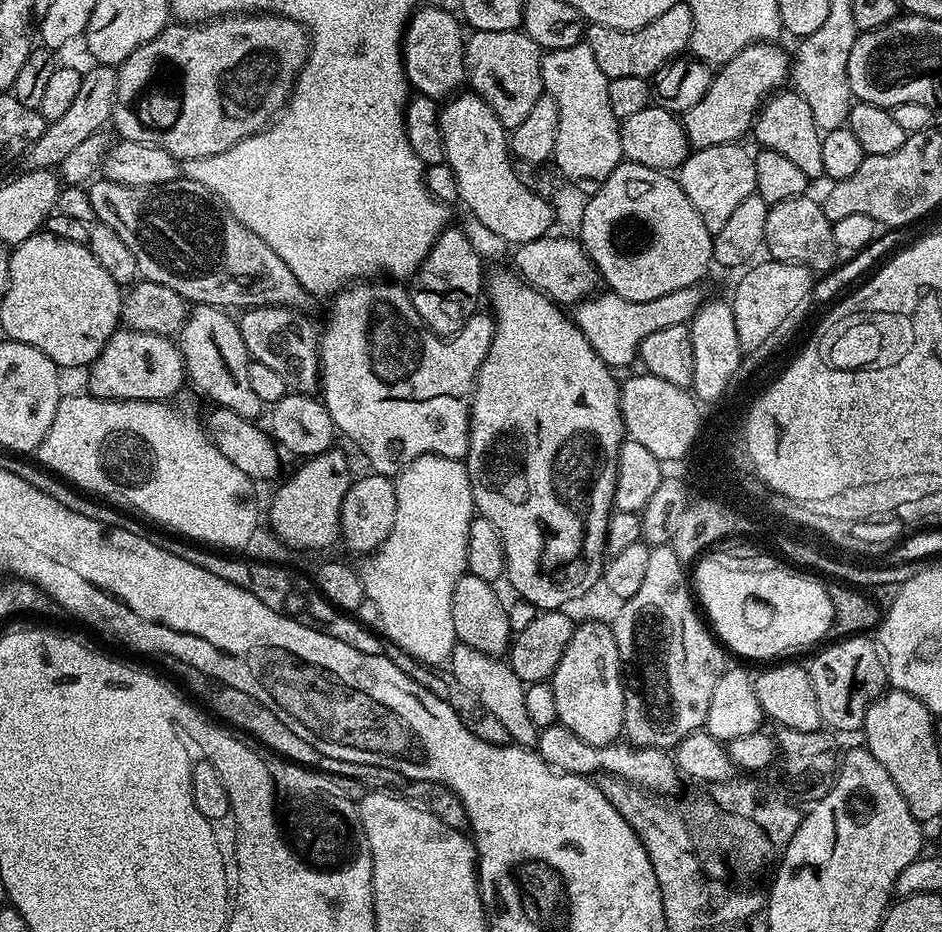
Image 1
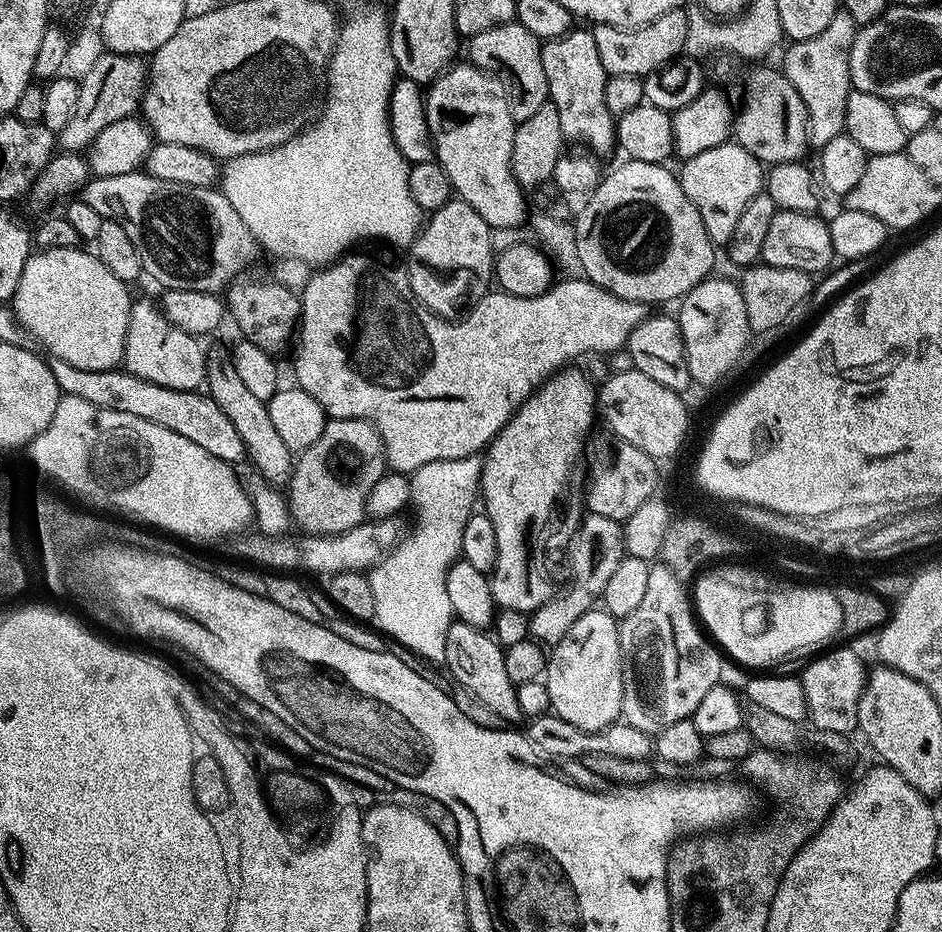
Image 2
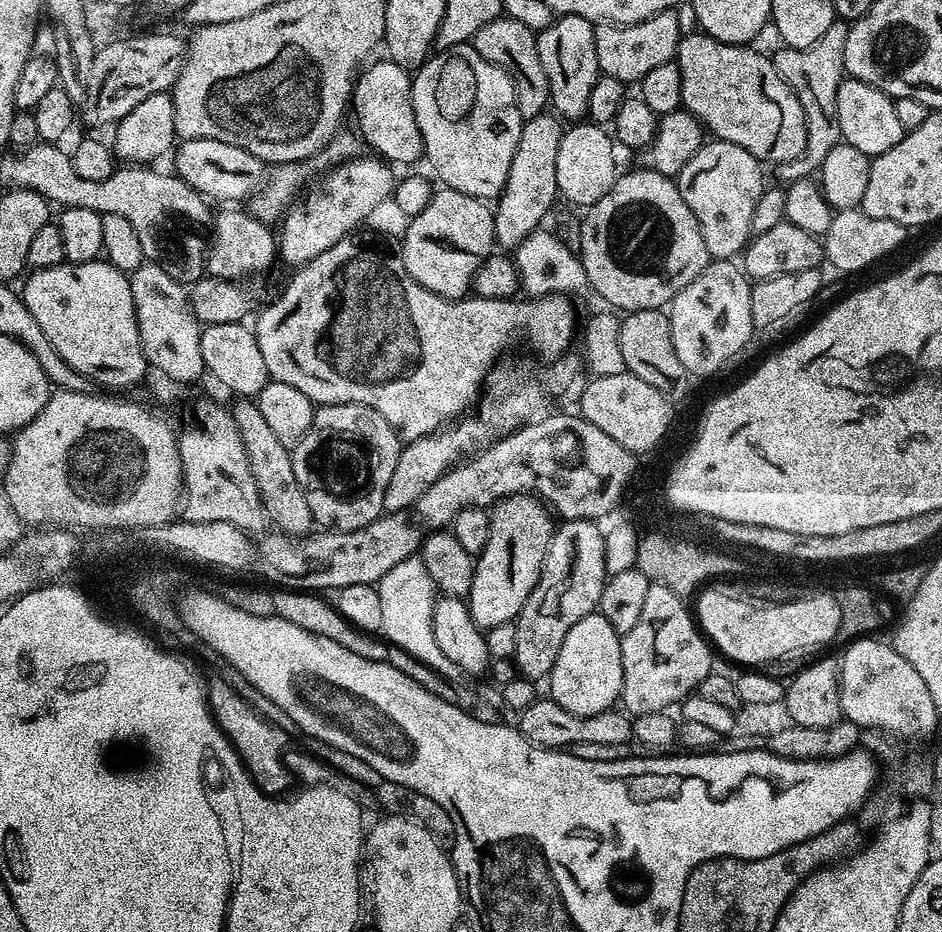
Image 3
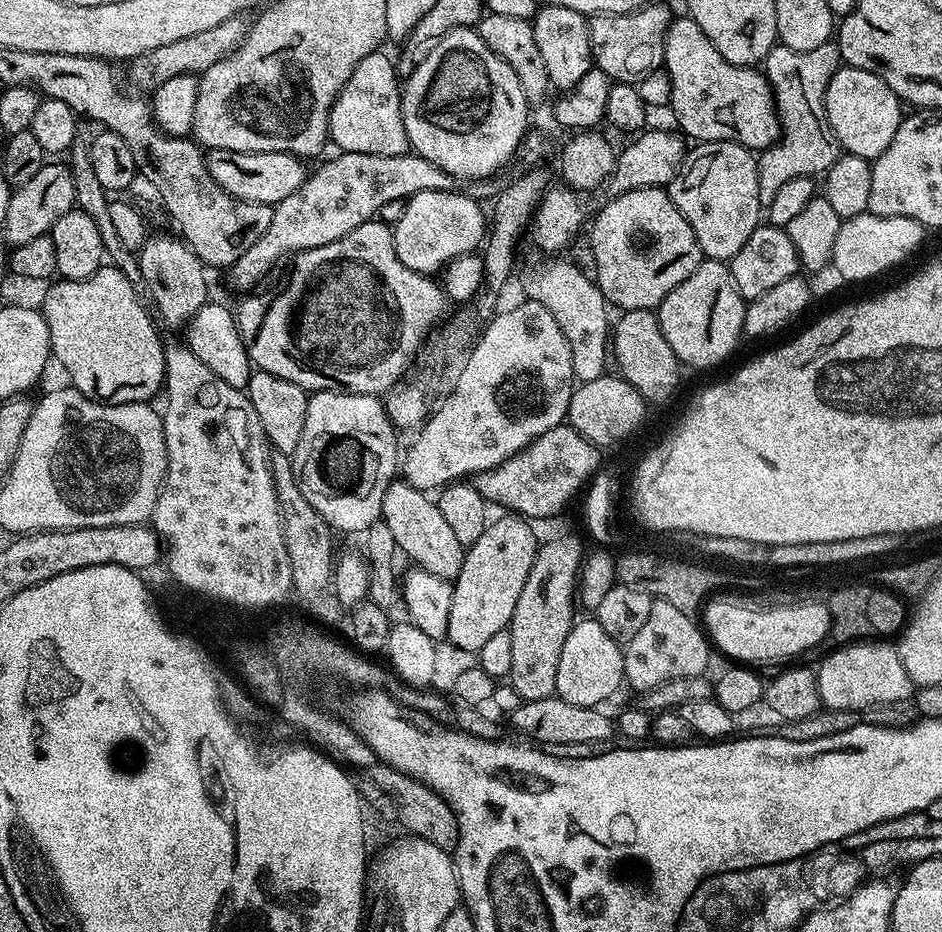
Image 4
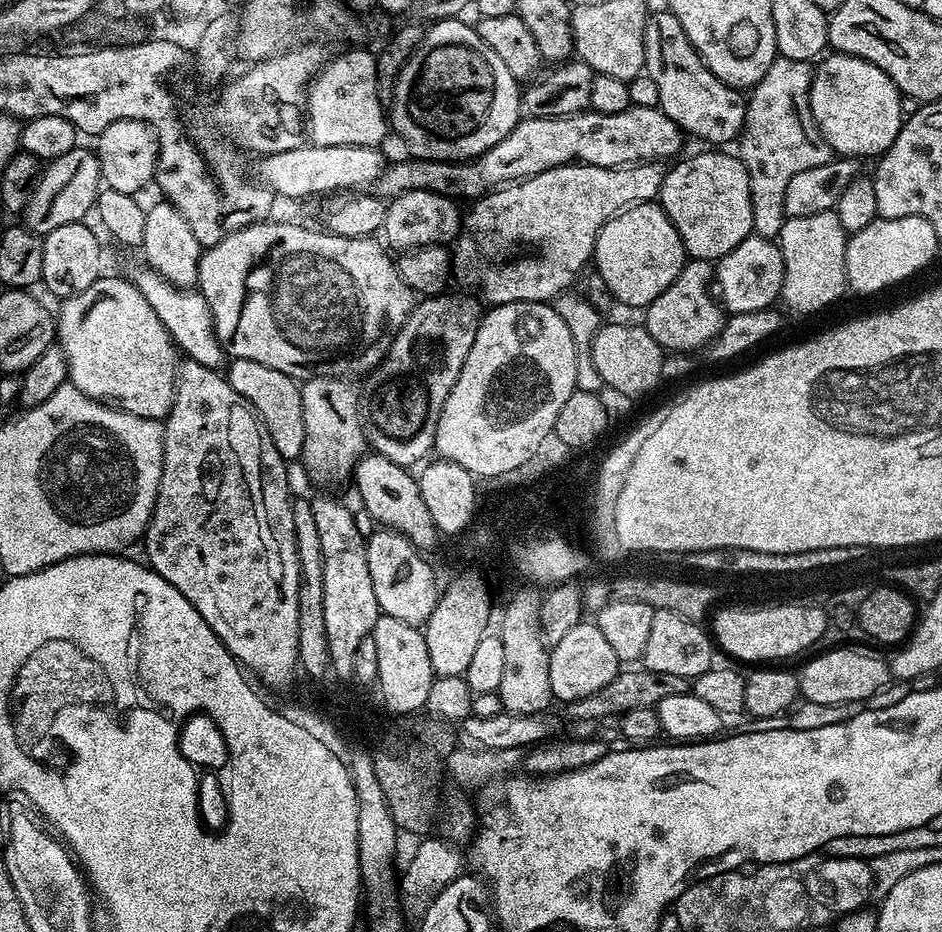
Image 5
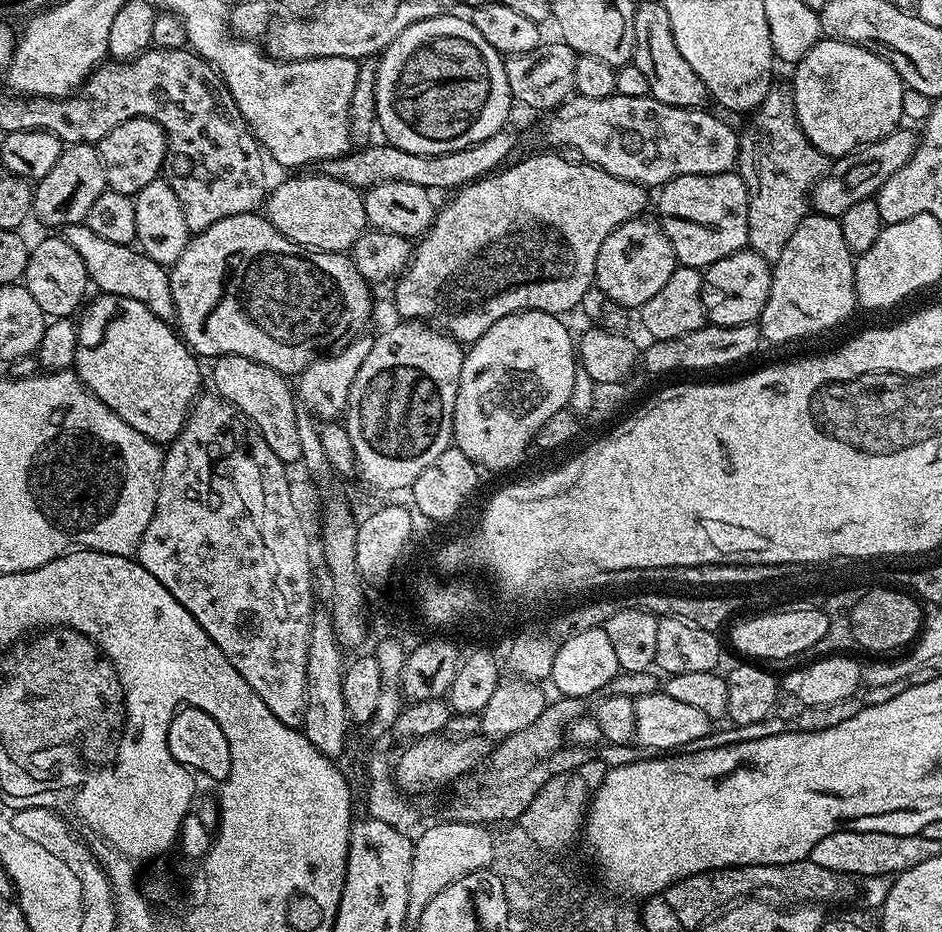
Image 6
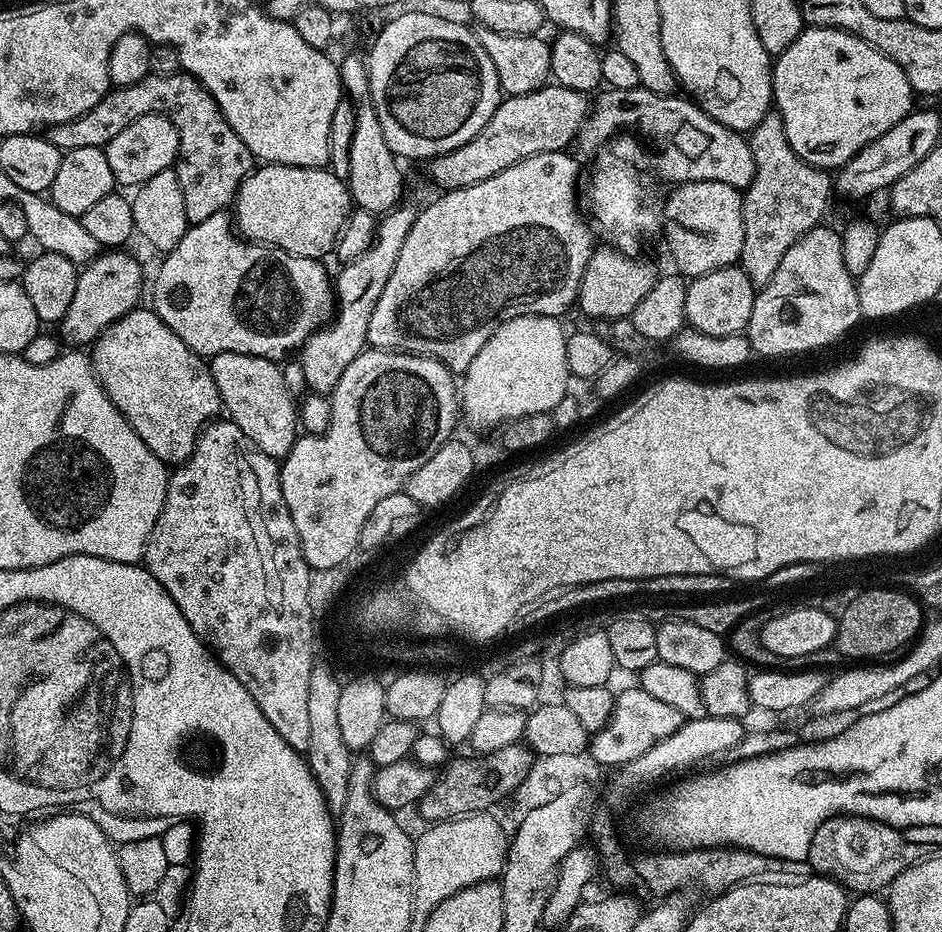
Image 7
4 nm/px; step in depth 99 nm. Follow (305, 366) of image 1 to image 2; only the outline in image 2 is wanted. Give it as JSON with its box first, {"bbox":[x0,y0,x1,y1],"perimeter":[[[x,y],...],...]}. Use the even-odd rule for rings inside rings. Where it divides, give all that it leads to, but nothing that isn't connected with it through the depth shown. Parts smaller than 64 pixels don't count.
{"bbox":[226,279,300,354],"perimeter":[[[237,279],[227,289],[226,295],[226,312],[230,320],[240,327],[239,335],[273,354],[284,352],[287,348],[289,351],[300,319],[300,296],[276,280],[244,279]]]}

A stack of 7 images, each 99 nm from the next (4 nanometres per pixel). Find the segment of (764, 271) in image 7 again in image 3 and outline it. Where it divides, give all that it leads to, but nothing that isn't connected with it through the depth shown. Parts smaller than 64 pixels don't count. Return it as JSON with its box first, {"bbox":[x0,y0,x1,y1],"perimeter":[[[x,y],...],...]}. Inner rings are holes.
{"bbox":[771,20,849,182],"perimeter":[[[835,20],[830,30],[826,30],[826,34],[818,38],[818,42],[814,42],[814,46],[784,48],[777,56],[771,57],[772,65],[778,70],[778,74],[787,82],[790,90],[794,90],[808,127],[804,154],[794,161],[786,161],[779,165],[778,172],[784,182],[803,180],[819,173],[822,162],[826,162],[826,154],[830,154],[830,150],[834,150],[834,146],[841,143],[836,99],[838,86],[846,79],[844,51],[848,29],[849,25],[845,21]]]}

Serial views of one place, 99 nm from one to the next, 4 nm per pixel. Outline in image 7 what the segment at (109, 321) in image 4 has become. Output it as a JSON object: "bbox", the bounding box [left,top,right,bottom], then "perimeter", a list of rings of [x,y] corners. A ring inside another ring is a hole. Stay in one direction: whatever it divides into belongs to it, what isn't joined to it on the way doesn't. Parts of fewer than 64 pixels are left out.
{"bbox":[90,306,222,466],"perimeter":[[[137,306],[134,311],[127,312],[99,336],[90,348],[90,367],[138,438],[142,438],[142,442],[146,442],[166,466],[182,465],[192,457],[196,439],[217,415],[215,412],[219,413],[222,408],[209,361],[190,350],[190,346],[186,346],[186,342],[182,342],[182,338],[178,338],[178,334],[174,334],[174,330],[170,330],[160,315],[148,306]]]}

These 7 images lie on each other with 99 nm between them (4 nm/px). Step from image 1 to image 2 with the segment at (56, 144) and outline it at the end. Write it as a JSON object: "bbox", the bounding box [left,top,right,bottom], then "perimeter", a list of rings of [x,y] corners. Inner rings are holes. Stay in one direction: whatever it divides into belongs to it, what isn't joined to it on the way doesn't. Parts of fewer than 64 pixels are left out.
{"bbox":[58,51,149,153],"perimeter":[[[105,51],[90,72],[78,82],[78,107],[74,109],[70,122],[66,122],[66,126],[58,134],[59,149],[81,153],[91,147],[98,134],[106,130],[106,126],[133,115],[141,107],[144,98],[148,69],[149,65],[143,56]]]}

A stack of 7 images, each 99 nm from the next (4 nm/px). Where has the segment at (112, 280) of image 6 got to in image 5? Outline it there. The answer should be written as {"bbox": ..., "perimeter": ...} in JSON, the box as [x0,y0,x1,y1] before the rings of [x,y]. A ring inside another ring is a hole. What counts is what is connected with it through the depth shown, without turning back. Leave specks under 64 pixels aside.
{"bbox":[130,266,226,369],"perimeter":[[[141,266],[136,273],[131,273],[130,279],[132,285],[142,294],[142,298],[150,302],[162,326],[172,335],[173,344],[187,359],[215,369],[219,369],[225,363],[226,353],[220,347],[220,339],[216,336],[216,328],[212,325],[212,311],[199,291],[176,288],[166,278],[162,278],[162,274],[147,266]]]}

